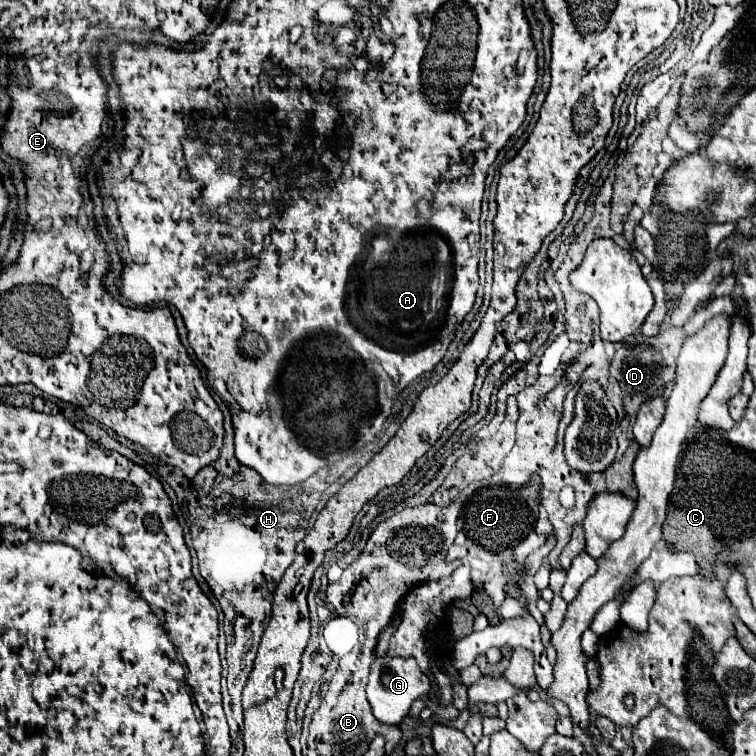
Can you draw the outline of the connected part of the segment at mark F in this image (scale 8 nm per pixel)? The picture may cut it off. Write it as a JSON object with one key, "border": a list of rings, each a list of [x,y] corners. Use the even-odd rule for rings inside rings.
{"border":[[[532,475],[532,479],[518,489],[512,489],[508,485],[490,485],[490,487],[478,489],[464,501],[462,525],[464,525],[466,537],[478,543],[486,551],[502,553],[506,549],[514,549],[536,527],[538,509],[540,509],[540,501],[536,505],[536,499],[540,499],[540,477],[538,475]],[[510,501],[514,505],[510,505]]]}

